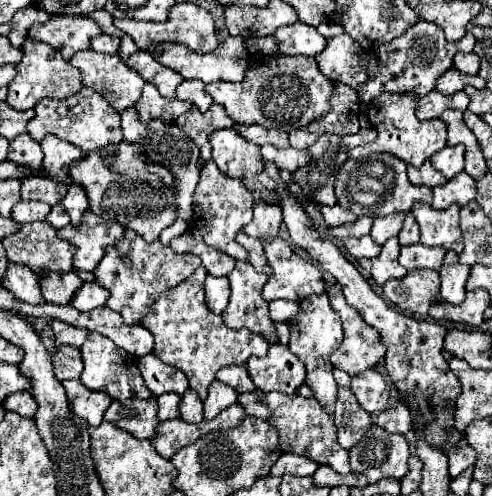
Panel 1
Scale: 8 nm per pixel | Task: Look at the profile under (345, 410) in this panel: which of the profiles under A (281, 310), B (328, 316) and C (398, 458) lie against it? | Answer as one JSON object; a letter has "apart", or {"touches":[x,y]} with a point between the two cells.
{"A":"apart","B":{"touches":[335,401]},"C":{"touches":[361,437]}}

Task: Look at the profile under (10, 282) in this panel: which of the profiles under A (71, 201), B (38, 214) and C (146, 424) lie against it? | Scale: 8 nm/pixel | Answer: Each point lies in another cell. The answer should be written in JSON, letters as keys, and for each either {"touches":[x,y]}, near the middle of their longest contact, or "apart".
{"A":"apart","B":"apart","C":"apart"}

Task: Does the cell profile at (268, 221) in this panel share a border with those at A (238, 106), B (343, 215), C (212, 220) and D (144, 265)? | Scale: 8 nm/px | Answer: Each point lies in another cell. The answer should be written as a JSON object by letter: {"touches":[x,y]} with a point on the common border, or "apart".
{"A":"apart","B":"apart","C":{"touches":[252,216]},"D":"apart"}

